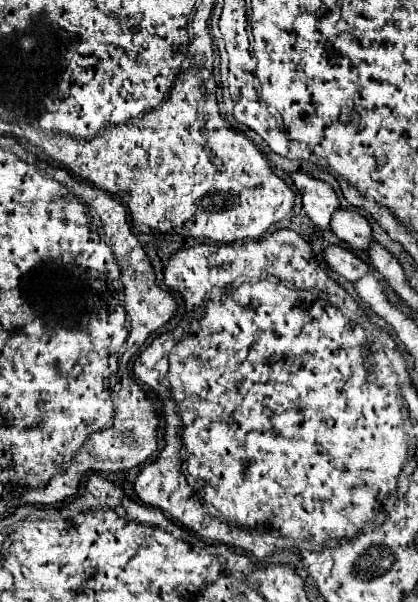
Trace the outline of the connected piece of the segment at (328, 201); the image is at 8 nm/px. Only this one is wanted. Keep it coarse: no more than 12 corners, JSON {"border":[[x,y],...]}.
{"border":[[292,173],[312,223],[328,227],[340,207],[328,183]]}

